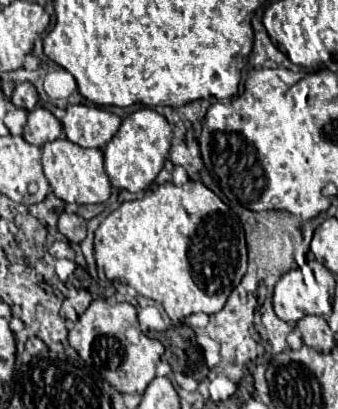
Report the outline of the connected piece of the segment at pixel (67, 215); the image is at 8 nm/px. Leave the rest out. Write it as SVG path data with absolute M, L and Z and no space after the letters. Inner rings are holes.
M64 212L58 218L58 232L70 242L80 244L86 238L86 220L74 212Z

